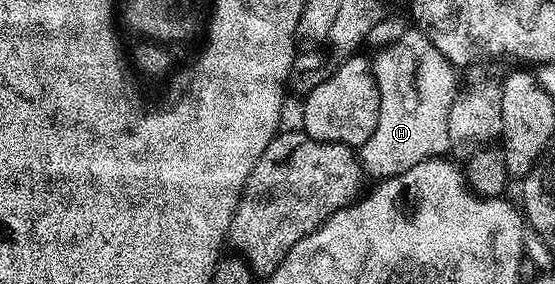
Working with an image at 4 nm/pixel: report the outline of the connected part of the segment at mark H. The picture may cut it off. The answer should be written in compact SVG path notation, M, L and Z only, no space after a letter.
M407 31L391 45L379 48L377 53L378 58L375 56L372 64L376 87L380 91L380 115L376 119L376 131L372 131L364 144L357 146L356 152L363 174L371 173L374 179L385 179L408 171L408 167L416 167L416 163L449 154L446 152L452 149L452 142L448 135L448 115L456 96L456 69L448 59L444 59L444 55L440 55L440 51L436 51L436 47L432 47L432 43L421 31Z

